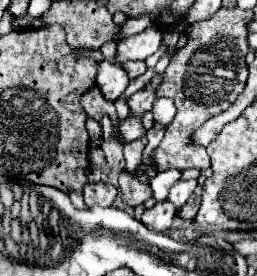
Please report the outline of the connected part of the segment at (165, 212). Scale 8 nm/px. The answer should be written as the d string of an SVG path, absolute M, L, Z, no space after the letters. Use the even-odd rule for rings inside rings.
M166 200L162 204L156 204L150 210L144 210L142 224L150 230L156 230L156 232L168 232L172 228L174 216L176 216L176 206Z

